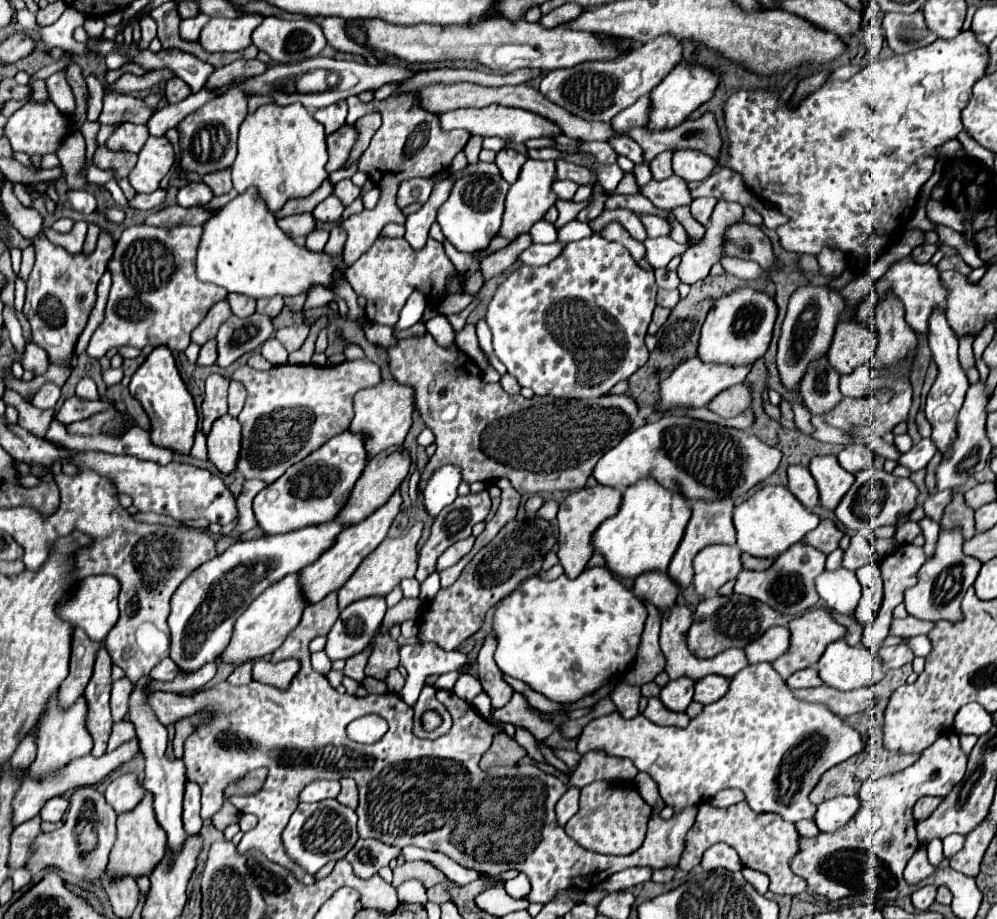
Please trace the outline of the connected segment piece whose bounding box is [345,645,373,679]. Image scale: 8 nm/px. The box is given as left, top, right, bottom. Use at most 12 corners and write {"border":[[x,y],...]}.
{"border":[[371,645],[347,659],[345,675],[365,679]]}

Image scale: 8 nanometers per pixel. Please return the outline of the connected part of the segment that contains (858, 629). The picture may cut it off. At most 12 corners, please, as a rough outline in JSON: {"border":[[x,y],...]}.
{"border":[[837,613],[841,625],[847,627],[845,641],[861,643],[863,627],[851,617]]}

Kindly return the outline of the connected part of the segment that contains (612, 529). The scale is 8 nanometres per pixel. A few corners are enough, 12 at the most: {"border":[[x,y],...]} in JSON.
{"border":[[653,479],[627,487],[591,537],[621,579],[667,571],[691,505]]}

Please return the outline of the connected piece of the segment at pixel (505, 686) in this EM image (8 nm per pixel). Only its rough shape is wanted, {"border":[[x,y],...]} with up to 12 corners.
{"border":[[487,635],[477,659],[483,691],[493,709],[507,705],[513,689],[505,683],[493,653],[497,637]]}

